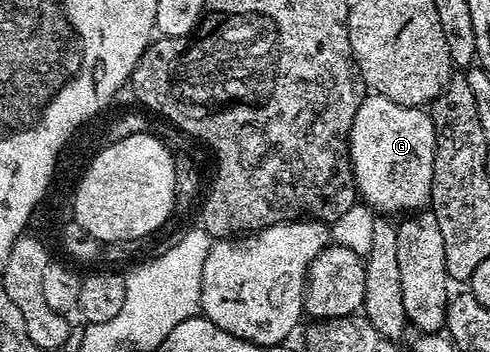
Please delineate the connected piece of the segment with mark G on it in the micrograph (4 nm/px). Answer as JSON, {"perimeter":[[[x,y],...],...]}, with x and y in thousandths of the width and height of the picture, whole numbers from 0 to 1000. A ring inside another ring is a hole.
{"perimeter":[[[749,267],[735,290],[735,313],[727,313],[727,330],[718,335],[710,384],[714,477],[722,486],[722,531],[731,540],[737,577],[771,608],[843,608],[867,594],[882,551],[888,426],[890,378],[876,315],[816,301],[816,290],[800,290],[800,278]]]}

